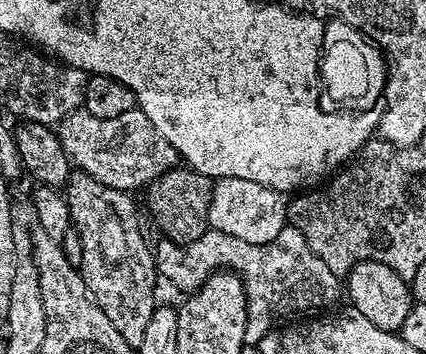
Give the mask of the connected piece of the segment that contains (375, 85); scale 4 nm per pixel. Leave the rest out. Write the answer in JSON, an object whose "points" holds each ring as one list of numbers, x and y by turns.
{"points":[[331,17,325,21,320,59,320,108,324,112,364,111,375,107,383,97,387,80,387,61,383,52,367,36,345,20]]}

